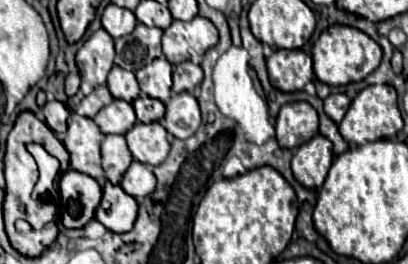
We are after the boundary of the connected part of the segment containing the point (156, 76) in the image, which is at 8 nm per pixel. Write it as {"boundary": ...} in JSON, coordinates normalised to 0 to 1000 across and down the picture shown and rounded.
{"boundary":[[[390,216],[370,246],[341,261],[336,307],[346,345],[360,367],[409,390],[409,375],[419,367],[419,269],[424,269],[424,246],[404,216]]]}

